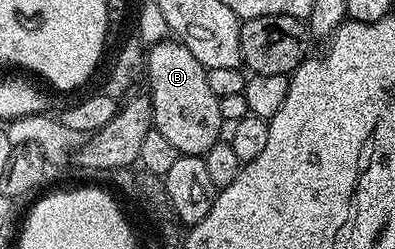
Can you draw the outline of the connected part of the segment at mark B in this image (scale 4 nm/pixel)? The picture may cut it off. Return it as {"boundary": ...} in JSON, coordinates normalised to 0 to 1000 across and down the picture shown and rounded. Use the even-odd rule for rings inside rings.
{"boundary":[[[441,153],[400,161],[367,209],[372,321],[382,333],[382,494],[390,526],[420,554],[456,627],[522,627],[539,586],[557,574],[570,530],[559,474],[554,386],[529,361],[524,277],[478,197]]]}

